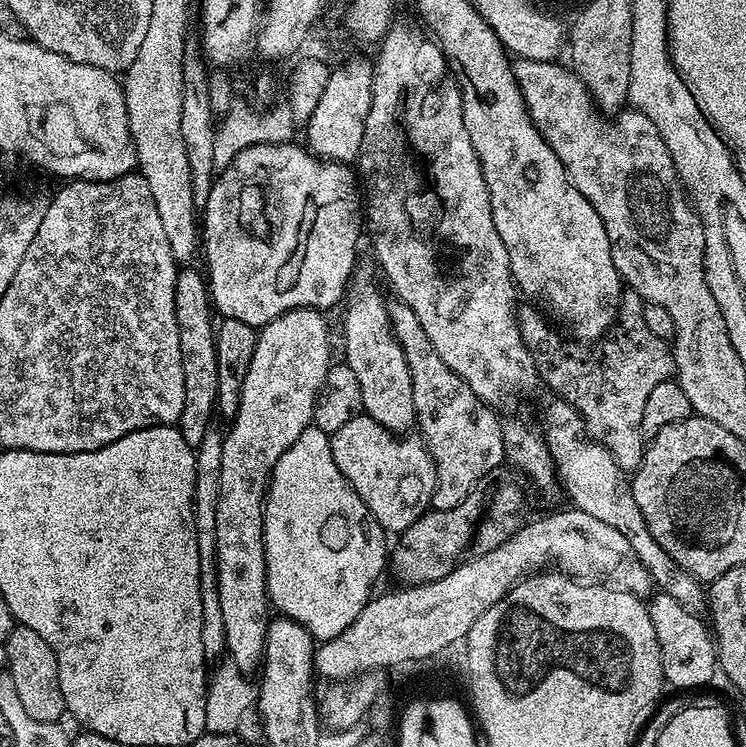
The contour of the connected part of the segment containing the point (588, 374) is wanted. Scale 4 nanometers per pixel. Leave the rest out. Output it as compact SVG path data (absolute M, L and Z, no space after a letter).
M625 291L620 297L616 323L612 325L607 335L591 346L565 338L535 307L524 306L528 308L521 307L518 312L520 333L536 363L537 377L543 383L545 380L556 391L555 395L559 399L565 400L576 409L578 415L584 420L585 433L603 444L604 449L614 458L614 462L618 462L618 466L625 470L637 468L644 454L646 440L640 435L640 427L642 426L642 406L646 406L646 398L650 398L650 393L654 390L654 386L658 386L658 382L671 380L674 376L673 349L669 341L654 338L654 333L648 329L642 318L644 306L645 301L640 299L637 292Z

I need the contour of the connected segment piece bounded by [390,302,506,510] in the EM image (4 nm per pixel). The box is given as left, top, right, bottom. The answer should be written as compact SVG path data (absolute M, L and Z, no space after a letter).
M399 302L393 303L390 308L392 317L392 332L396 335L396 340L402 346L406 356L406 366L410 368L410 382L414 386L414 410L416 411L416 428L424 445L428 448L428 453L436 463L436 489L432 495L432 508L435 510L454 510L458 502L470 494L479 484L480 479L486 474L490 474L494 469L501 467L505 463L504 455L504 429L501 421L496 421L493 405L484 403L466 386L442 358L438 358L438 350L430 346L430 338L426 338L426 330L422 330L422 322L414 318L414 310L410 306Z

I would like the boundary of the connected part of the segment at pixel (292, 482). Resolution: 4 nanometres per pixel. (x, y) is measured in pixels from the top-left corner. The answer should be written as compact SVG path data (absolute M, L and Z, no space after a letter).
M309 426L298 438L298 442L294 442L290 446L290 450L286 450L286 454L282 454L278 458L272 471L272 480L268 484L268 497L264 499L264 545L266 546L268 598L271 607L277 613L287 616L289 620L298 622L311 634L313 641L335 641L336 636L342 634L342 630L346 630L346 626L350 626L354 622L354 618L358 618L358 614L366 607L373 595L372 587L375 586L376 579L386 572L386 565L390 560L390 544L387 544L384 539L386 539L384 527L374 518L374 514L370 514L366 502L362 502L362 498L358 498L358 494L350 486L350 482L346 482L346 478L342 478L342 470L338 470L338 466L334 463L334 454L330 450L329 433L323 432L315 426Z

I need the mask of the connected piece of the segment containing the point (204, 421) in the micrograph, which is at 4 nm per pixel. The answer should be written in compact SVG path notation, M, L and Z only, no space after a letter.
M184 266L176 273L176 317L178 318L178 342L182 342L182 374L186 378L186 398L182 406L182 414L178 421L180 433L190 445L200 444L202 438L210 430L208 415L216 408L218 394L218 358L216 357L216 331L208 286L203 275L195 272L195 267Z

